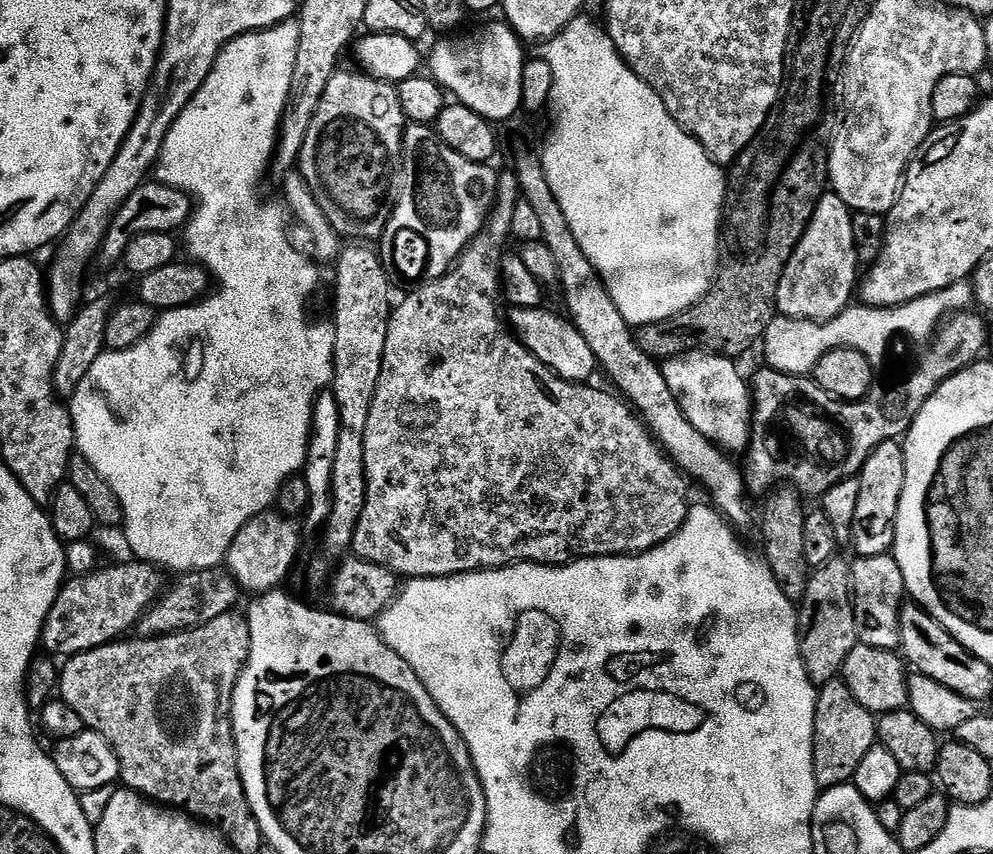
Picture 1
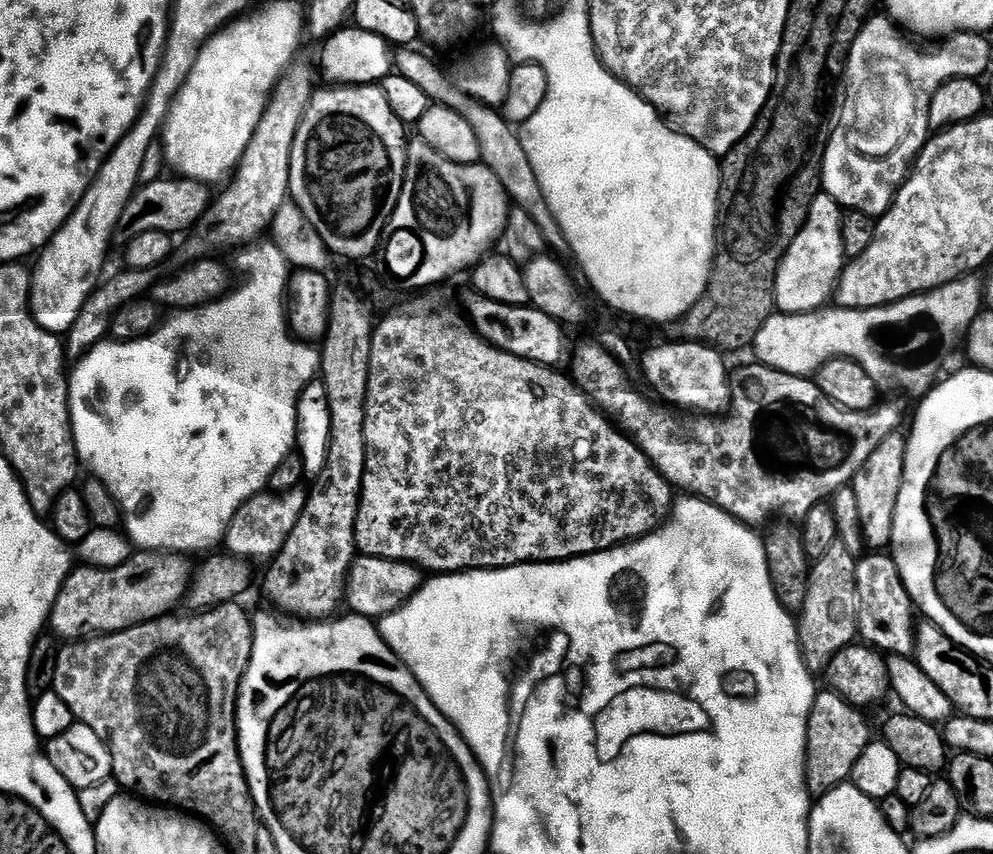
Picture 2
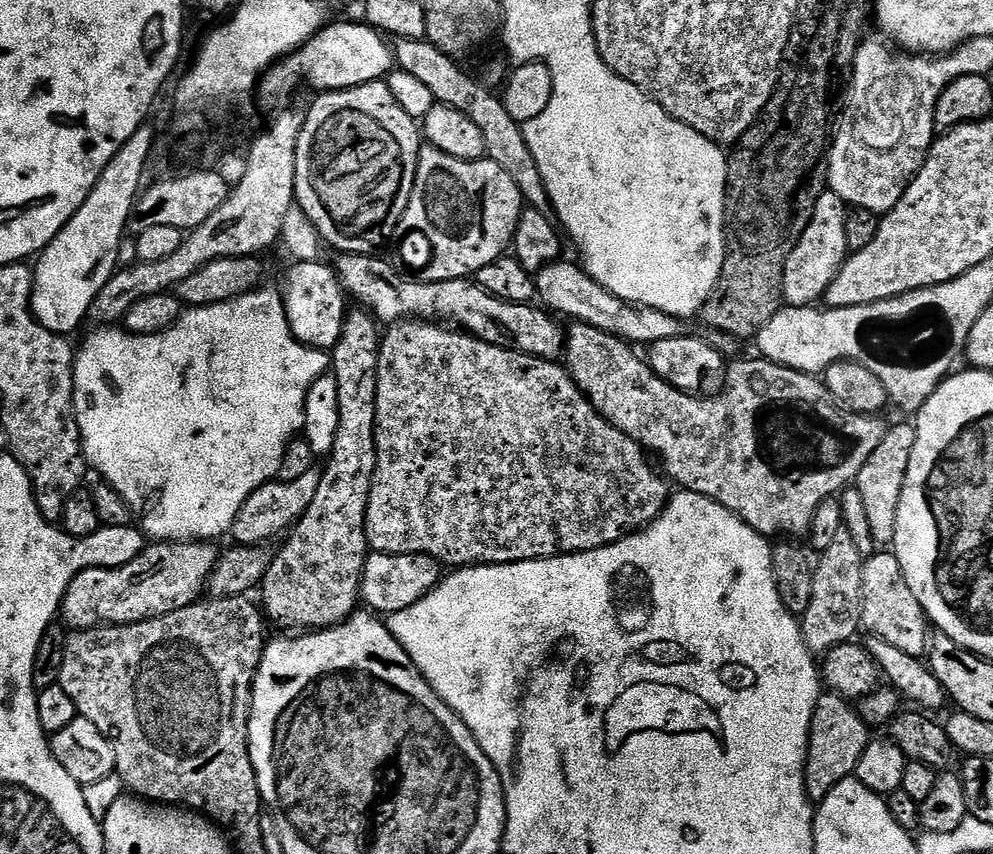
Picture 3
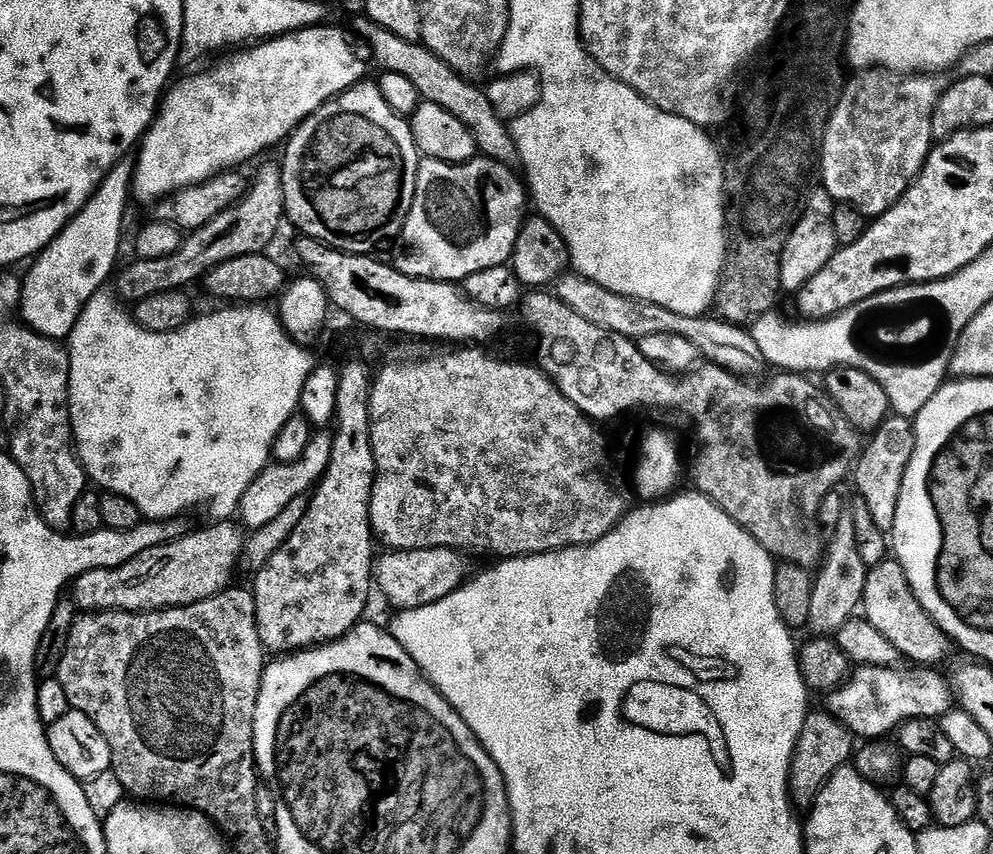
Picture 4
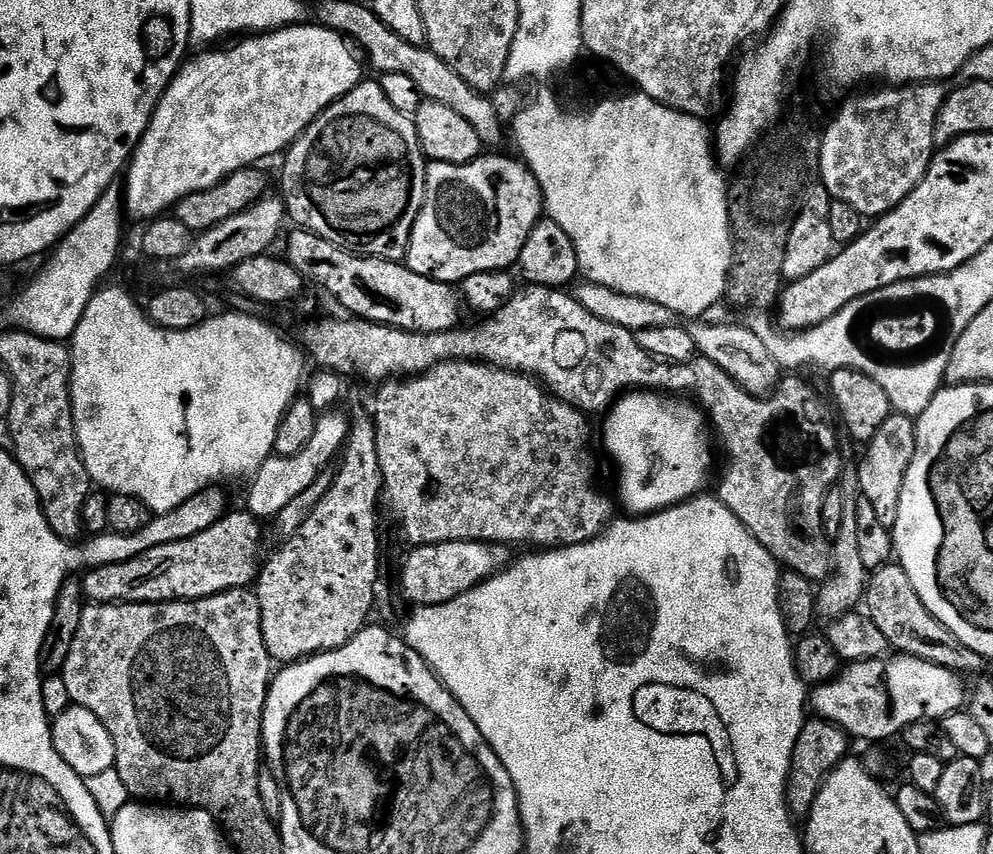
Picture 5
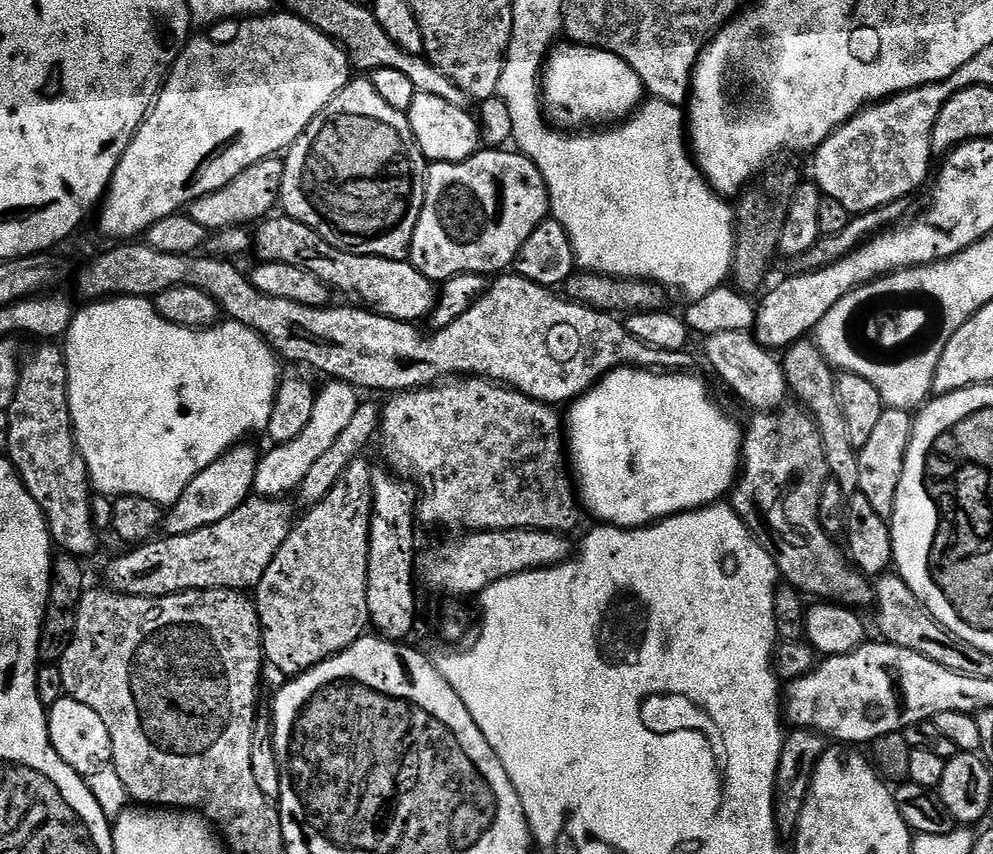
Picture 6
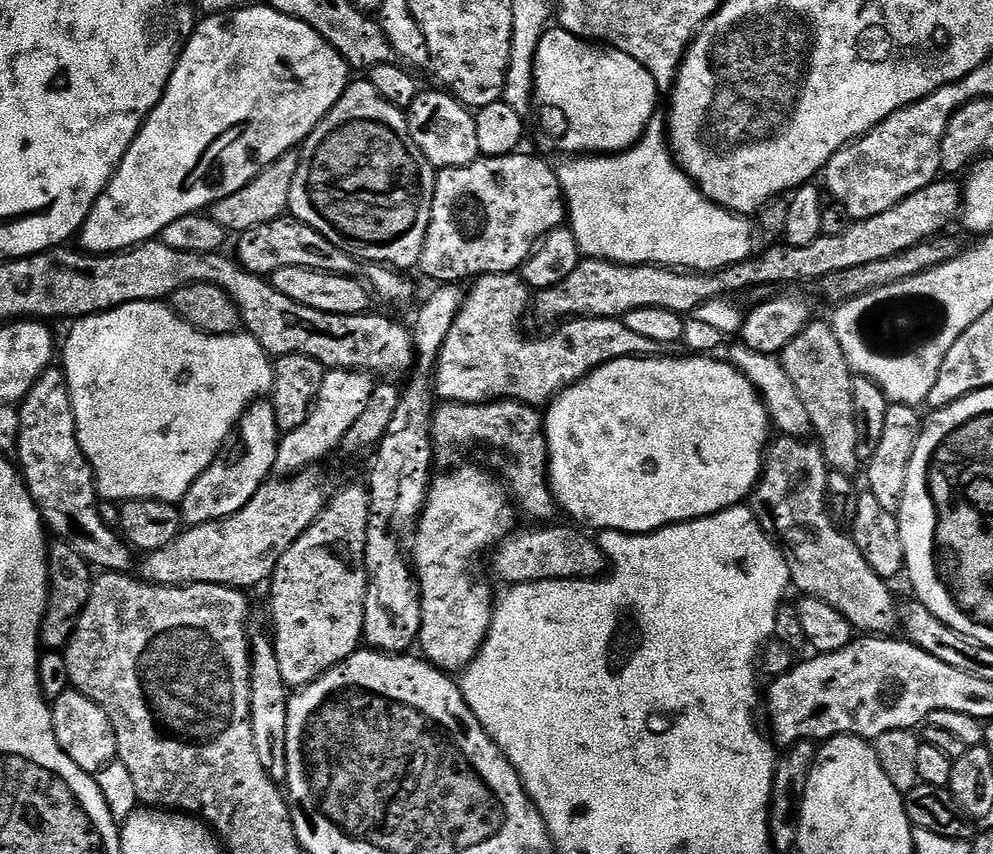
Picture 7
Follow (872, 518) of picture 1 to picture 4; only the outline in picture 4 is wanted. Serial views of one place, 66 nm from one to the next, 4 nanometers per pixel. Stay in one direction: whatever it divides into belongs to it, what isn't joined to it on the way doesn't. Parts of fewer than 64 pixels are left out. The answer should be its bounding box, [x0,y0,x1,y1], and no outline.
[854,414,916,533]

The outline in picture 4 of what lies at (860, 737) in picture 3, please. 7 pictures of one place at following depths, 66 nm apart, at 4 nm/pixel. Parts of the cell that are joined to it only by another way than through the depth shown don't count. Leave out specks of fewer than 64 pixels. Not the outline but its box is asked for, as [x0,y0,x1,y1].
[788,711,854,810]

